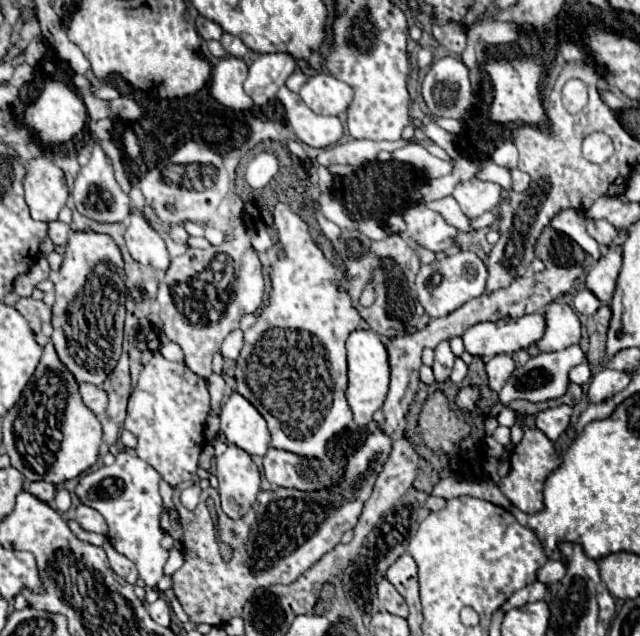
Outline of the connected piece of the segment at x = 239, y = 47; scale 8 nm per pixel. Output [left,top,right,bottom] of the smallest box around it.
[221,33,249,57]

